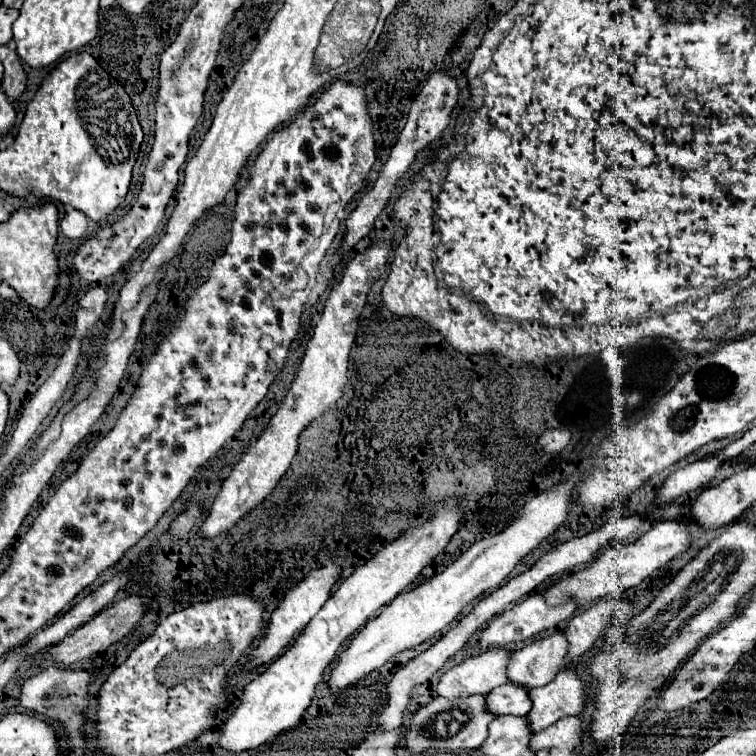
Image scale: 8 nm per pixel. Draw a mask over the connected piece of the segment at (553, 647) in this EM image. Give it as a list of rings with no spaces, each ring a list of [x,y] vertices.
[[[557,632],[537,642],[527,644],[511,654],[507,676],[511,684],[523,688],[537,688],[551,682],[567,656],[567,638]]]

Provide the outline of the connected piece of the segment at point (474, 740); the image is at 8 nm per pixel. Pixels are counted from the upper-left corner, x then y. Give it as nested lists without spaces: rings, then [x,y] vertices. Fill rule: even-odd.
[[[469,696],[459,700],[433,698],[429,704],[417,708],[411,714],[411,724],[403,734],[403,744],[413,754],[421,754],[427,750],[447,750],[447,752],[463,752],[475,750],[487,738],[487,726],[493,720],[489,712],[485,712],[485,696]],[[441,714],[449,714],[447,720],[441,720]]]

